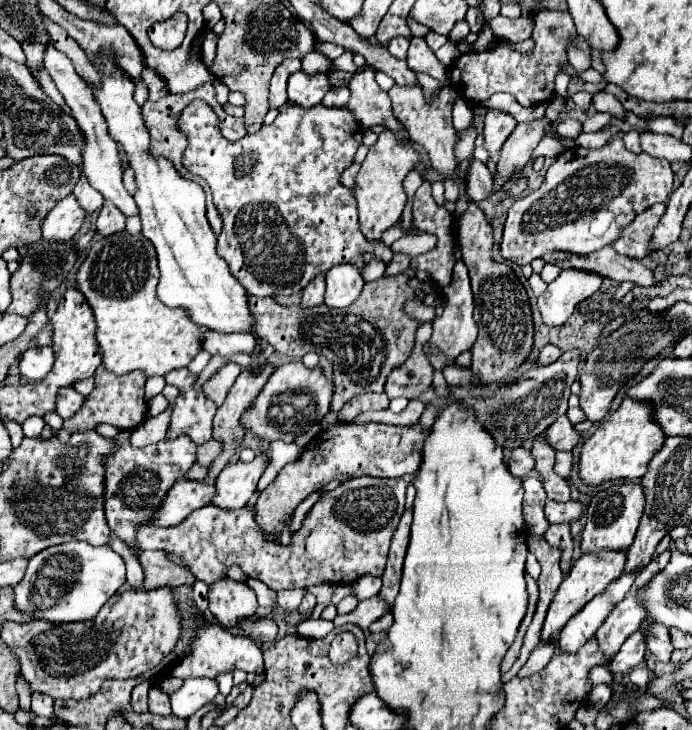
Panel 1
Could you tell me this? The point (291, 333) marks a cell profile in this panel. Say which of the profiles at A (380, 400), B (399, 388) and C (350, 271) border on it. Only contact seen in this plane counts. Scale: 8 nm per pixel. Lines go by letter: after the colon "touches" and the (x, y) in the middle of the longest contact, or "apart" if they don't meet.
A: touches (357, 395)
B: touches (405, 360)
C: touches (348, 305)

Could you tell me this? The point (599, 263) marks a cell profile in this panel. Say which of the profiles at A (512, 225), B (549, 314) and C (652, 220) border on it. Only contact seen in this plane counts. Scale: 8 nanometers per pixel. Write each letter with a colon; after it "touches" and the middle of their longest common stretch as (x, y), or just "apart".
A: touches (576, 253)
B: touches (584, 269)
C: touches (624, 255)

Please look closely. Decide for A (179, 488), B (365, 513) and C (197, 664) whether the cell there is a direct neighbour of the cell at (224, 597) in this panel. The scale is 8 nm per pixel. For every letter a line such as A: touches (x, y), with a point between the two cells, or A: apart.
A: apart
B: touches (218, 579)
C: touches (223, 625)

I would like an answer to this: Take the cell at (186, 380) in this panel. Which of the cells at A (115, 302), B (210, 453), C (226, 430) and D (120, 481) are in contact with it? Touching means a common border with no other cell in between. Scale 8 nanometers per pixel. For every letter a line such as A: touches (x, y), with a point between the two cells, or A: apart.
A: touches (175, 369)
B: touches (205, 441)
C: touches (212, 422)
D: touches (186, 436)

